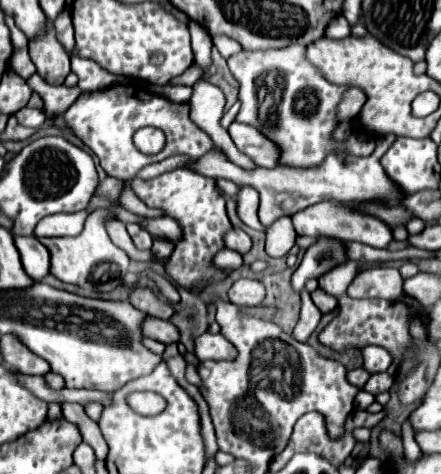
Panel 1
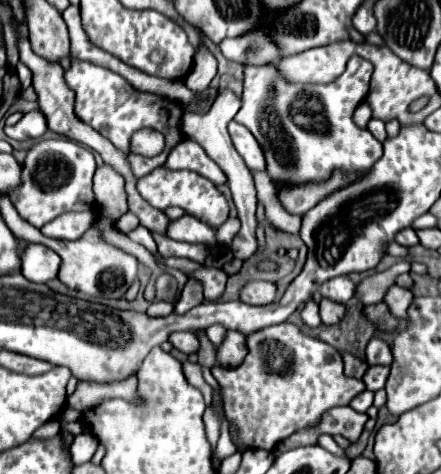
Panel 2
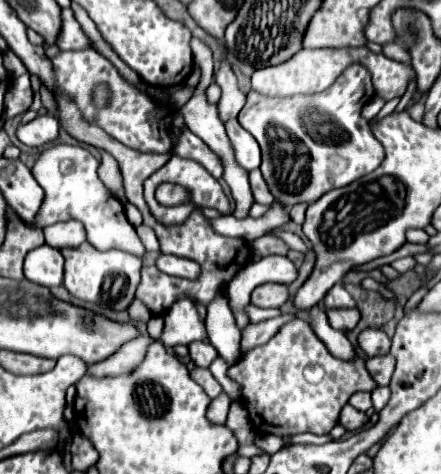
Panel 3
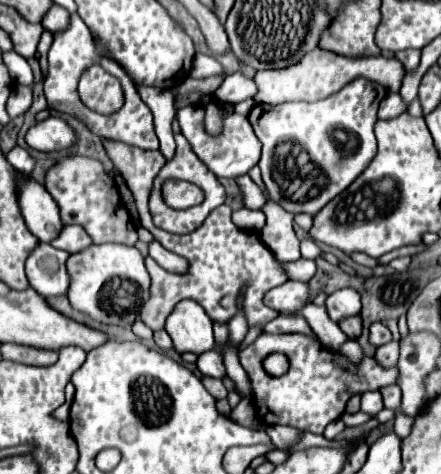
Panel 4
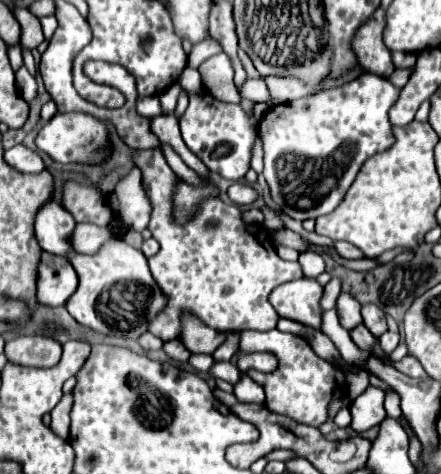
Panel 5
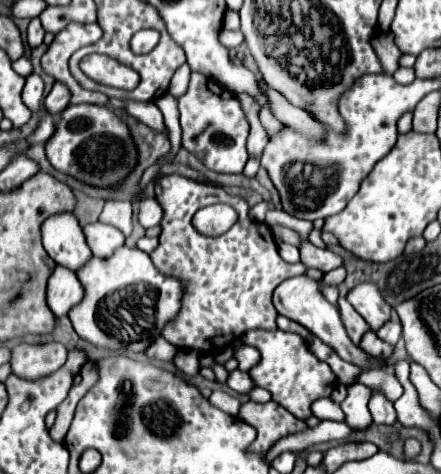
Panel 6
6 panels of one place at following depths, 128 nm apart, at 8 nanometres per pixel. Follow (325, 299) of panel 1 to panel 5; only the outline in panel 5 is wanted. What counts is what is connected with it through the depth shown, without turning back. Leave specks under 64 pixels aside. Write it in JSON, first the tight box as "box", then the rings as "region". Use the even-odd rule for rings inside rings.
{"box":[350,324,376,352],"region":[[[360,324],[360,326],[356,326],[352,332],[350,332],[350,336],[352,336],[352,340],[354,340],[354,344],[360,348],[360,350],[366,350],[366,352],[372,352],[372,348],[376,346],[376,336],[372,336],[370,332],[368,332],[368,328],[364,326],[364,324]]]}

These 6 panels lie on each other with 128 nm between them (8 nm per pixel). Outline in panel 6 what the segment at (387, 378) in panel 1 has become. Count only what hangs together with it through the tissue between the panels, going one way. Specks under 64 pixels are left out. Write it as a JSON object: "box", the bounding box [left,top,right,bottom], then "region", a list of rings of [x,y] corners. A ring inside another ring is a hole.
{"box":[376,320,402,344],"region":[[[388,320],[376,334],[378,334],[378,338],[382,338],[382,340],[386,340],[386,342],[396,344],[396,342],[400,340],[400,336],[402,336],[402,326],[400,326],[400,322]]]}

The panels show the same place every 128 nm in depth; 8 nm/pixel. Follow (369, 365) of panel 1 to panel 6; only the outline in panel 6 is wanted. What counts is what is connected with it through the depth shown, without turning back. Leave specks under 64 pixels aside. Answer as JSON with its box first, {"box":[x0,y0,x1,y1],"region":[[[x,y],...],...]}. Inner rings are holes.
{"box":[346,282,390,330],"region":[[[360,282],[346,294],[346,300],[354,306],[354,310],[370,324],[372,330],[378,330],[384,322],[390,320],[390,304],[382,298],[378,286],[374,282]]]}

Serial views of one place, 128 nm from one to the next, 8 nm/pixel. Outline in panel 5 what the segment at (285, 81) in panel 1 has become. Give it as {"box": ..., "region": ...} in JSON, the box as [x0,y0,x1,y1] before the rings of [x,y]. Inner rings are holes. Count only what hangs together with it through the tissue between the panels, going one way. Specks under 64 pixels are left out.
{"box":[260,72,400,222],"region":[[[364,72],[338,88],[272,108],[260,122],[260,138],[264,142],[264,178],[278,208],[300,222],[332,212],[362,164],[396,142],[388,112],[398,96],[400,88],[388,78]]]}

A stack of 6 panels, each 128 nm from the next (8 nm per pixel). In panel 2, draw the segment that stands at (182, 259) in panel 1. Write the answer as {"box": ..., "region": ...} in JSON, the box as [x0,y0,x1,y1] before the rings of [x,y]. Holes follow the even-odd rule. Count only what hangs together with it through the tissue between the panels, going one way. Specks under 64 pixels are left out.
{"box":[138,166,228,226],"region":[[[160,166],[154,172],[150,172],[148,176],[138,180],[138,192],[150,206],[154,206],[158,210],[166,210],[168,206],[178,206],[178,208],[186,210],[188,214],[202,218],[204,222],[216,224],[216,226],[220,226],[228,218],[228,202],[226,202],[224,194],[208,178],[194,174],[190,170],[170,170],[166,166]]]}

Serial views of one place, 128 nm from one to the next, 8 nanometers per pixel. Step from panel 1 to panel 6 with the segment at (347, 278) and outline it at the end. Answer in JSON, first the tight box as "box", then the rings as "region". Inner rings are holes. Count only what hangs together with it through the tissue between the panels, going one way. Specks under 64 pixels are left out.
{"box":[338,298,370,346],"region":[[[338,298],[338,308],[340,308],[340,314],[342,314],[344,326],[346,326],[346,330],[348,330],[348,336],[352,338],[352,342],[354,342],[356,346],[360,346],[362,336],[370,330],[368,322],[366,322],[344,298]]]}

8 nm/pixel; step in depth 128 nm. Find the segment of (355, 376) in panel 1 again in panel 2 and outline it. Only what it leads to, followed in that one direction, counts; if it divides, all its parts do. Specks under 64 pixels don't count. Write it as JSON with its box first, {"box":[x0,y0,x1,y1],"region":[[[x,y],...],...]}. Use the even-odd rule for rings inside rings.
{"box":[342,350,368,378],"region":[[[342,350],[342,360],[344,360],[344,372],[348,374],[348,376],[356,376],[356,378],[362,378],[364,376],[364,372],[366,372],[366,368],[368,368],[368,364],[366,362],[362,362],[360,358],[356,358],[354,354],[348,354],[348,352],[344,352]]]}

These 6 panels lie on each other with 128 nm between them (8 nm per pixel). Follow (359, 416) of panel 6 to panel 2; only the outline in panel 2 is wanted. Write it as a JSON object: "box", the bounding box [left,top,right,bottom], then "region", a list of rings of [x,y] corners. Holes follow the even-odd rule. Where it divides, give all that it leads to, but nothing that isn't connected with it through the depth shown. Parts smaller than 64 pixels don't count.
{"box":[350,390,374,412],"region":[[[364,390],[364,392],[360,392],[356,398],[352,398],[350,406],[352,406],[356,412],[366,412],[366,410],[372,406],[372,400],[374,400],[374,392]]]}

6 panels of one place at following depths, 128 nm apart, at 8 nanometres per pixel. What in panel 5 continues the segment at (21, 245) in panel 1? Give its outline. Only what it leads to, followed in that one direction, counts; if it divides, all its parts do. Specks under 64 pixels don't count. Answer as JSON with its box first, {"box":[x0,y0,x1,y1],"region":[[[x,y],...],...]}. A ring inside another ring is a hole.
{"box":[38,254,78,308],"region":[[[42,254],[38,272],[38,302],[50,308],[64,306],[66,300],[76,292],[78,276],[68,260]]]}

